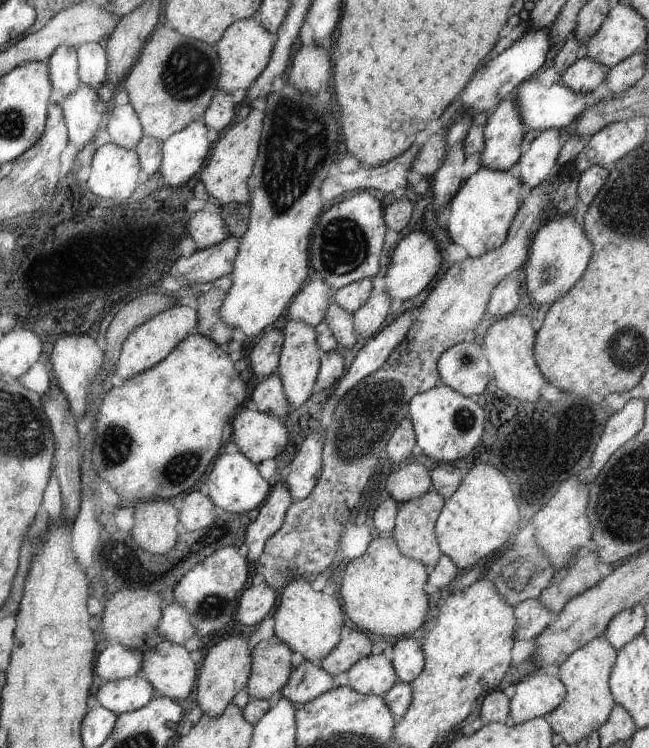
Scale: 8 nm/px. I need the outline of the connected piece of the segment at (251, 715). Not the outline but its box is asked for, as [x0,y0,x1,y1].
[243,635,293,725]

